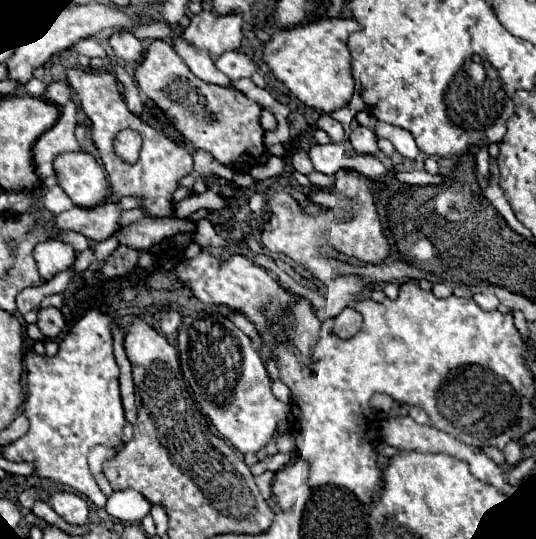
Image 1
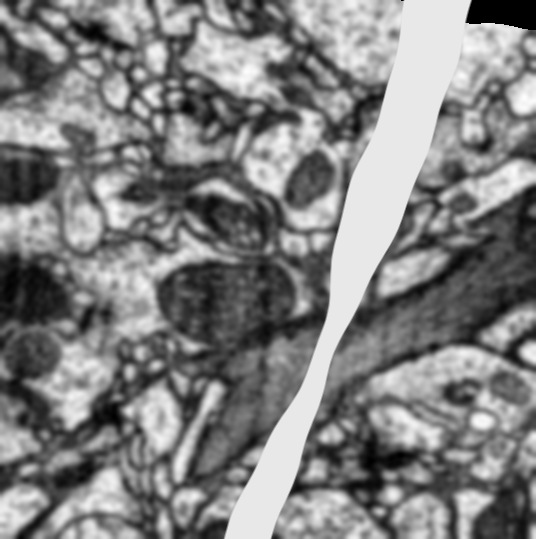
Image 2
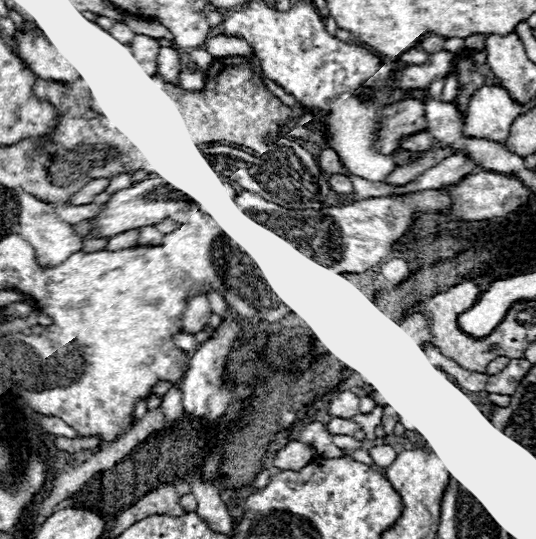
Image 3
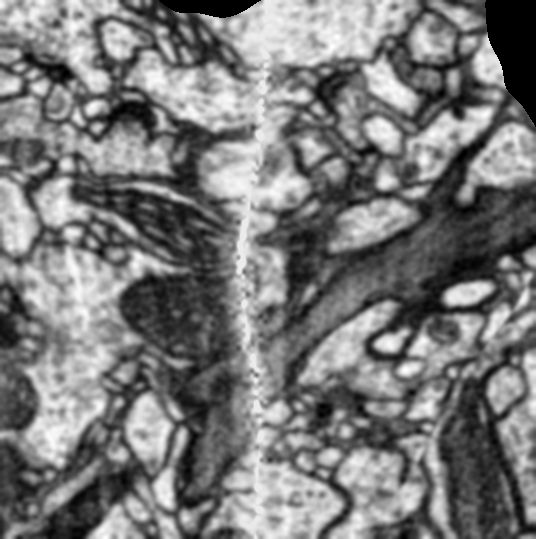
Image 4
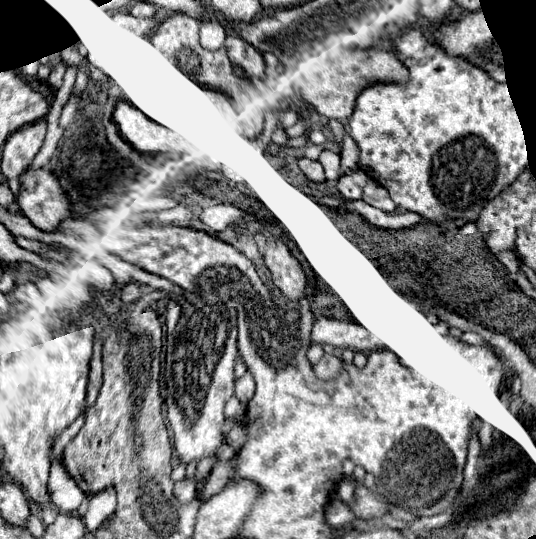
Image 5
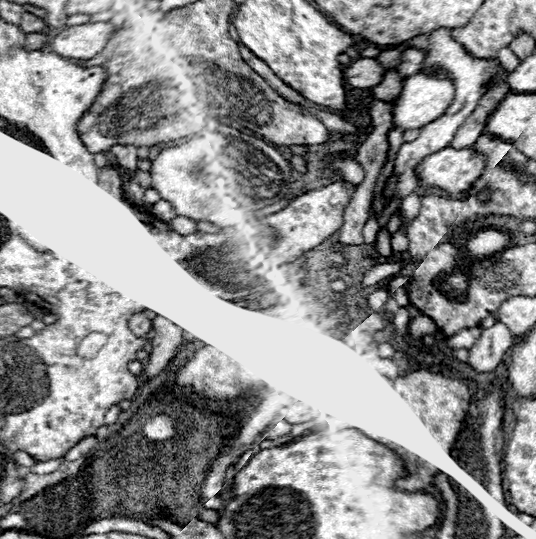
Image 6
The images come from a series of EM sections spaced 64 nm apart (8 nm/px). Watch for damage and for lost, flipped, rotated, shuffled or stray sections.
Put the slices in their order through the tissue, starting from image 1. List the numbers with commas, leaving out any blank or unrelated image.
1, 6, 5, 3, 4, 2

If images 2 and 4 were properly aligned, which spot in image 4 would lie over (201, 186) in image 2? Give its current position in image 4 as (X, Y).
(137, 190)

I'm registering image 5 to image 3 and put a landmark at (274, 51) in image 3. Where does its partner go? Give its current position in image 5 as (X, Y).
(50, 427)

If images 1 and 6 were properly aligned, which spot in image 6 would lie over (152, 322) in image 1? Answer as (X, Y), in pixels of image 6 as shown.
(307, 147)

